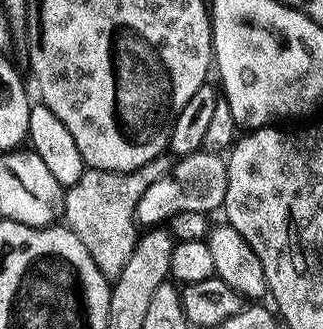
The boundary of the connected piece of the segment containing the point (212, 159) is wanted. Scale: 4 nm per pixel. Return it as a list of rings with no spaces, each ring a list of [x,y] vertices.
[[[201,151],[181,162],[178,161],[172,172],[162,180],[156,181],[139,203],[137,222],[146,229],[158,229],[180,213],[200,213],[212,215],[225,206],[228,191],[227,160],[217,152]]]

